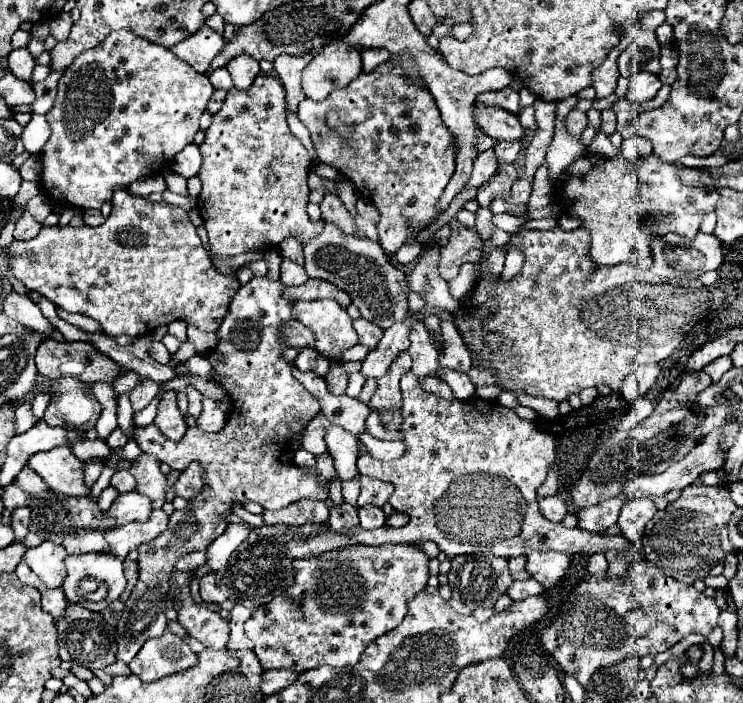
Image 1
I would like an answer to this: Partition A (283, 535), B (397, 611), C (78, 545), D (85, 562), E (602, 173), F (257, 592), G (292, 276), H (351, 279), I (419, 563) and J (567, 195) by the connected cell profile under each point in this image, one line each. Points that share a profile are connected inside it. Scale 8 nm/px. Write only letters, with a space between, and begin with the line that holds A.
A F
B I
C
D
E J
G
H

